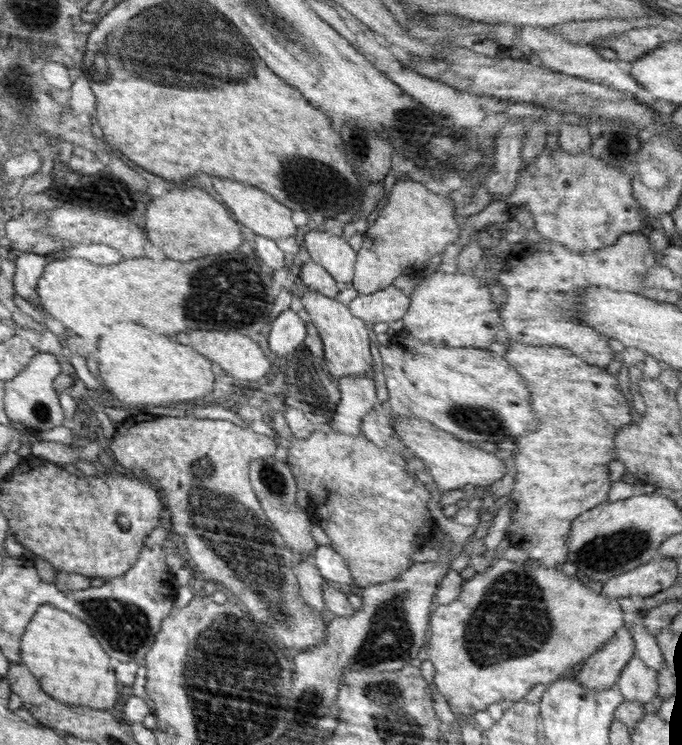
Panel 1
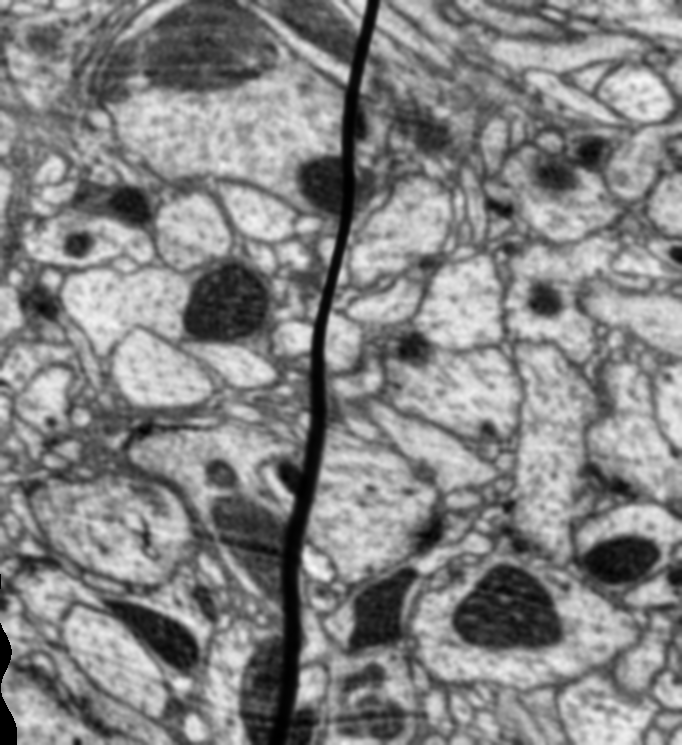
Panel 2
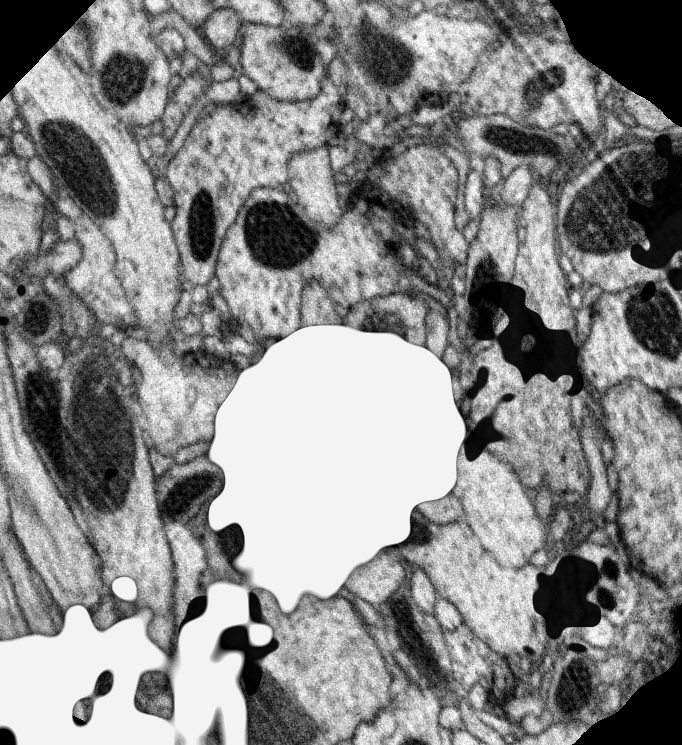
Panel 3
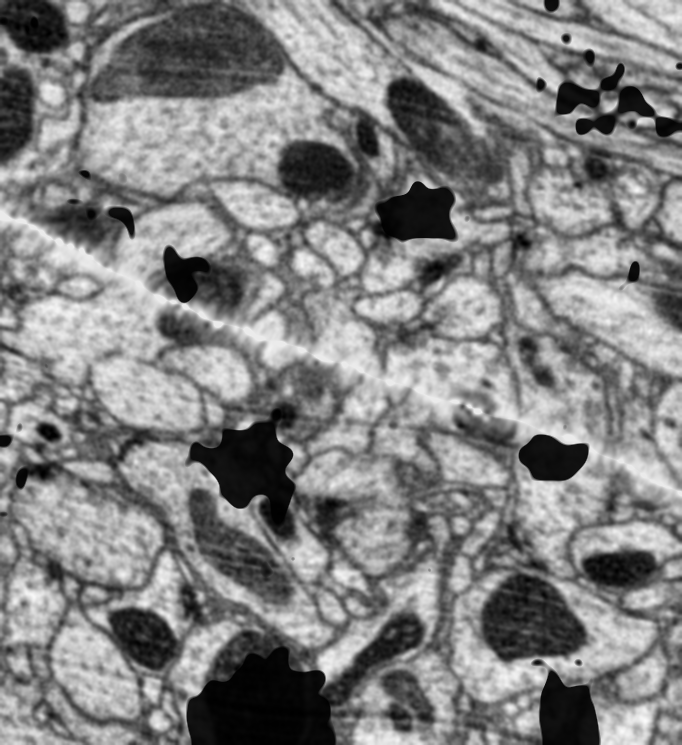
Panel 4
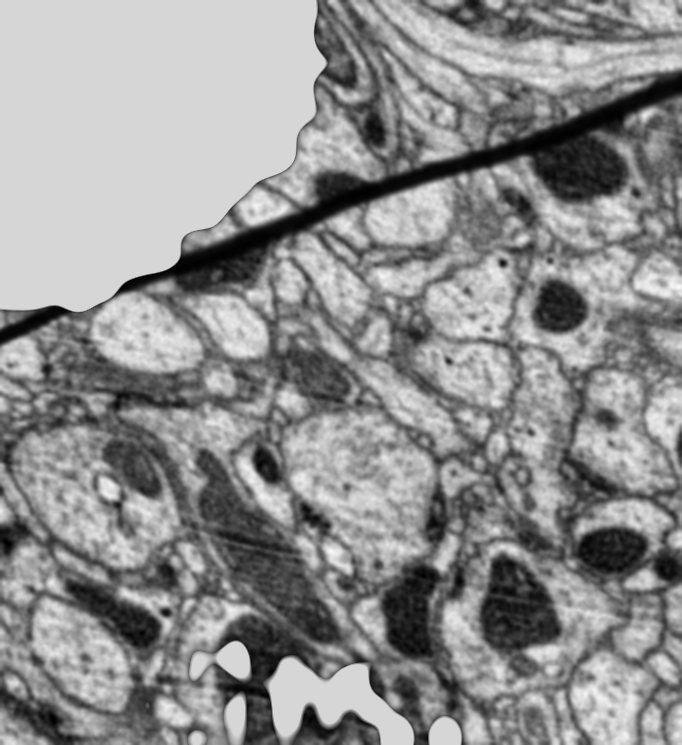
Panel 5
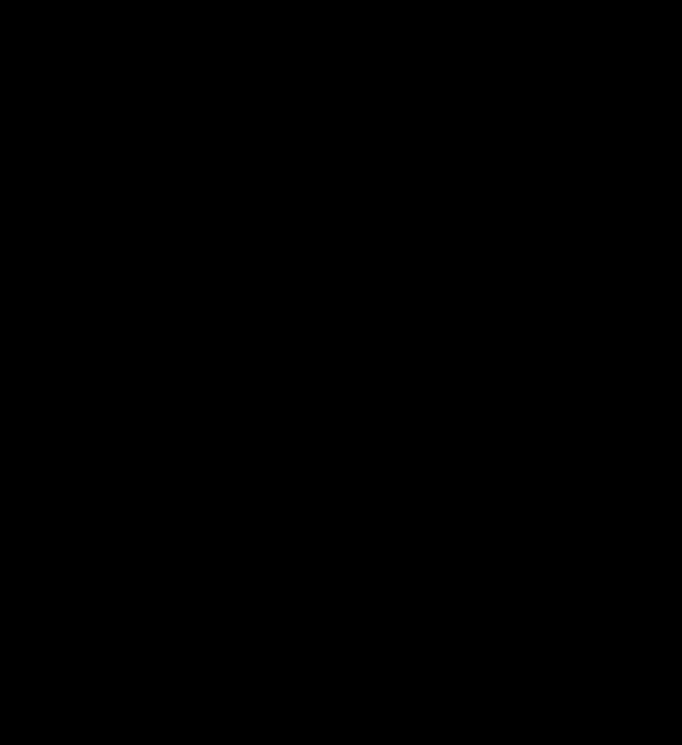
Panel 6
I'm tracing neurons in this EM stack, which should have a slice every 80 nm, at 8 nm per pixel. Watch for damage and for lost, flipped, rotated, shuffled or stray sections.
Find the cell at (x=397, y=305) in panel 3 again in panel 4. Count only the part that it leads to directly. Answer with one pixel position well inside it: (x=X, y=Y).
(x=361, y=408)

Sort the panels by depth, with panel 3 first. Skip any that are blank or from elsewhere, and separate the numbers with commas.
3, 4, 1, 2, 5

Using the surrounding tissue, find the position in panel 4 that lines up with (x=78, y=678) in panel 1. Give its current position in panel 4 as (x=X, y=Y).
(x=105, y=687)

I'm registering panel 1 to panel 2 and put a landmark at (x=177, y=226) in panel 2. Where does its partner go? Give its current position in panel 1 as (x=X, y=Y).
(x=172, y=213)

